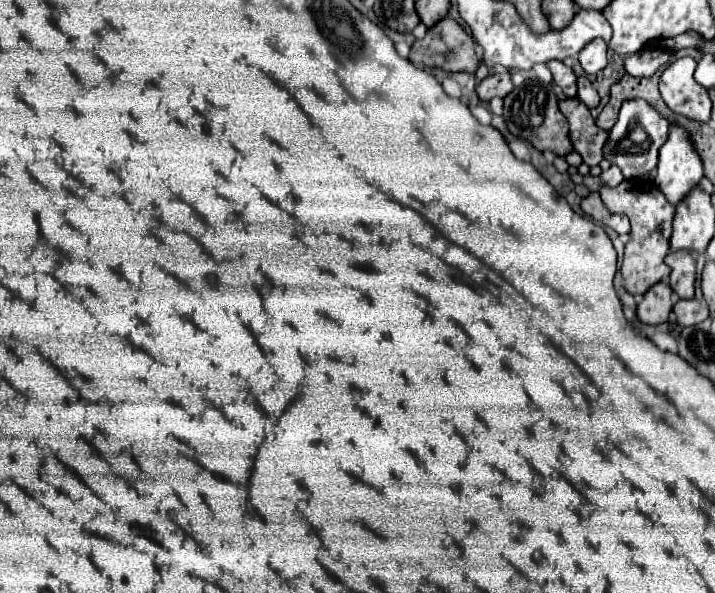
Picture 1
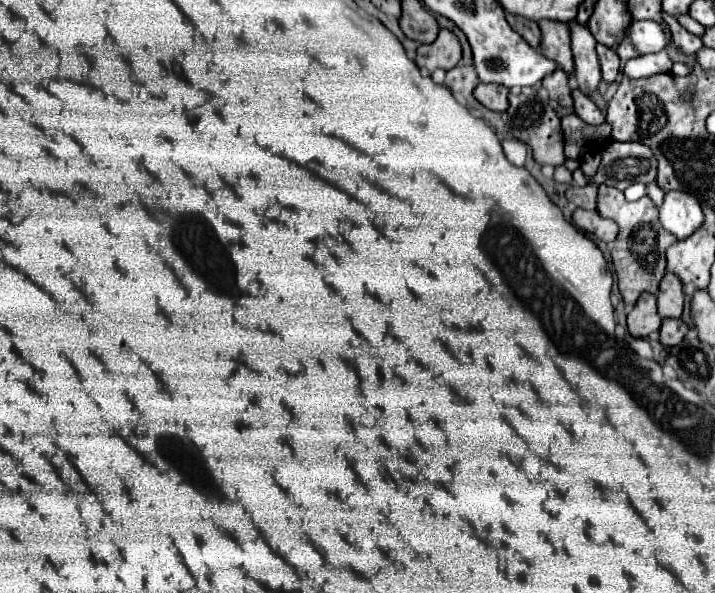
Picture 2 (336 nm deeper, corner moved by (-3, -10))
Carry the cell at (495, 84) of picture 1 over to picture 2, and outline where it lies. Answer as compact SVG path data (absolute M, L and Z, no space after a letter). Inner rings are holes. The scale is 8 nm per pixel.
M478 84L474 88L474 98L488 110L506 112L508 110L508 88L498 84Z

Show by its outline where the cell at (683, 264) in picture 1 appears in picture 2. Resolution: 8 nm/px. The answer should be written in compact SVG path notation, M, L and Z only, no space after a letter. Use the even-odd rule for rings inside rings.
M666 272L666 276L660 282L660 294L658 294L658 314L662 318L680 318L684 308L684 292L682 292L682 280L674 272Z

